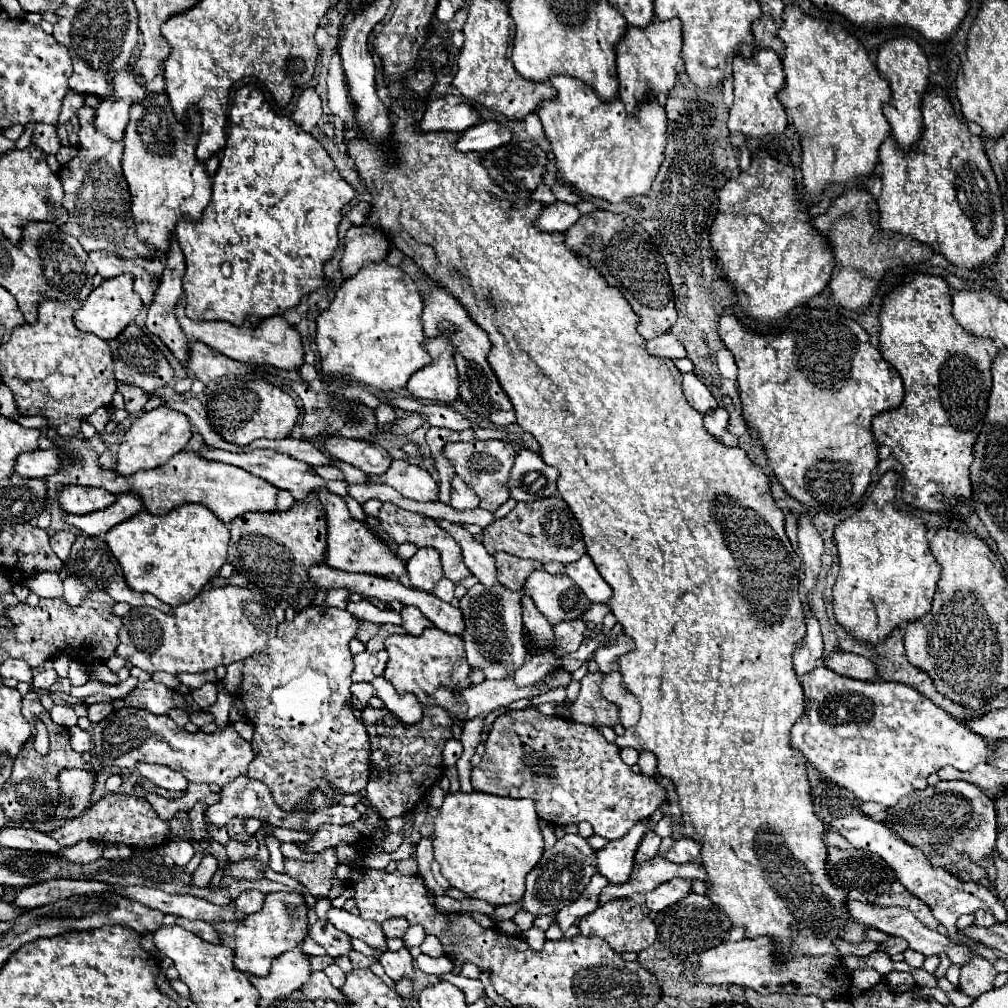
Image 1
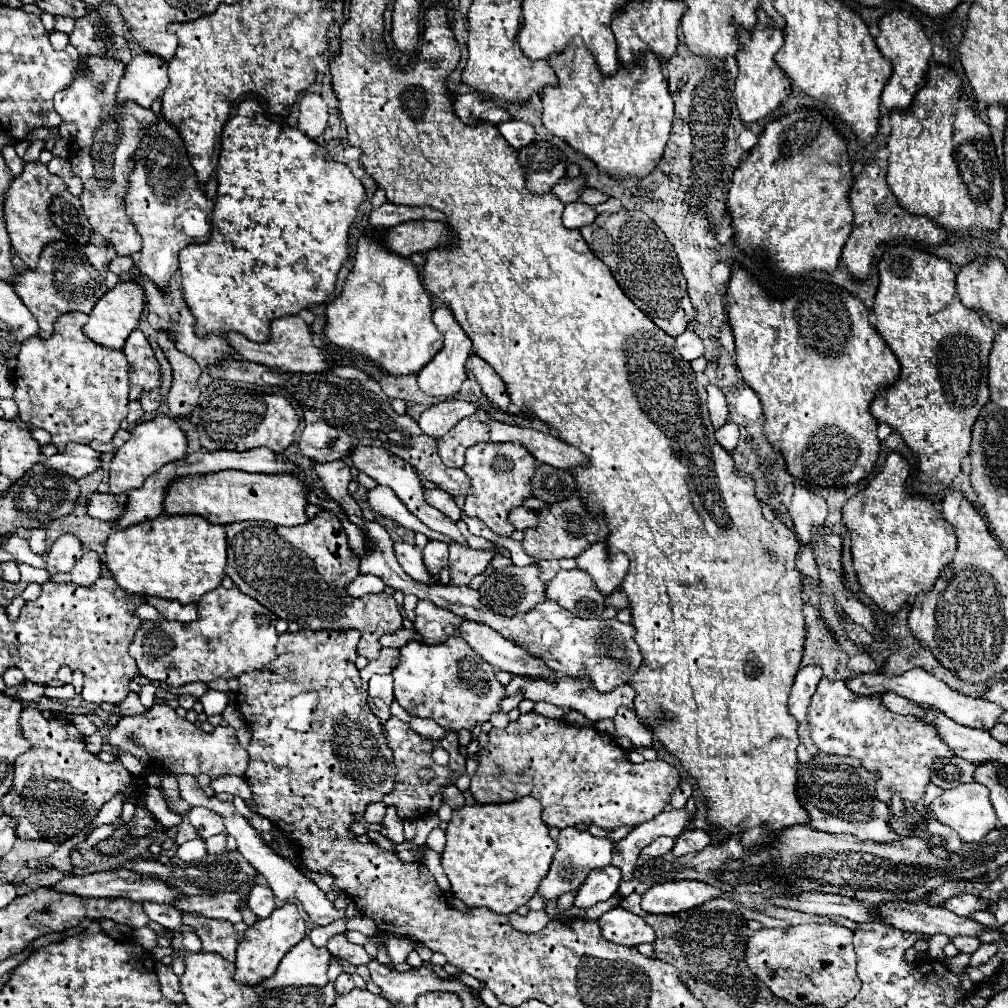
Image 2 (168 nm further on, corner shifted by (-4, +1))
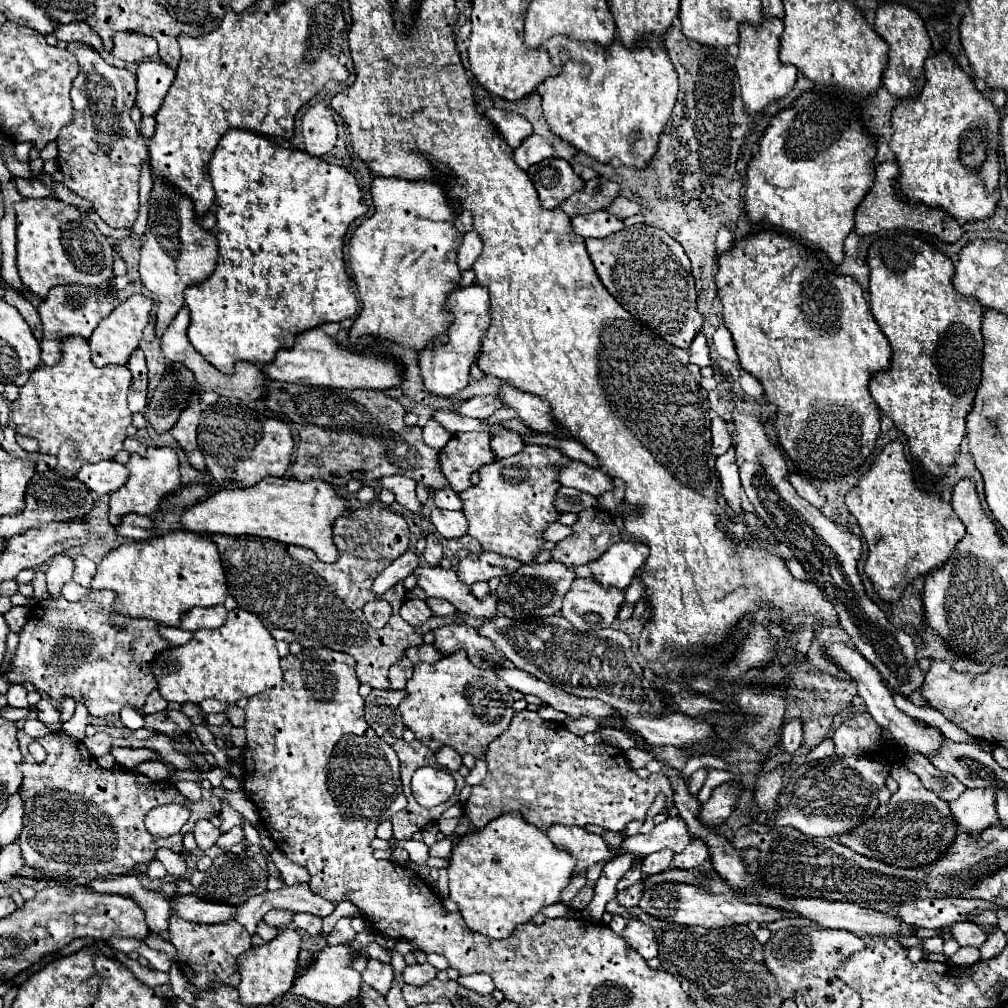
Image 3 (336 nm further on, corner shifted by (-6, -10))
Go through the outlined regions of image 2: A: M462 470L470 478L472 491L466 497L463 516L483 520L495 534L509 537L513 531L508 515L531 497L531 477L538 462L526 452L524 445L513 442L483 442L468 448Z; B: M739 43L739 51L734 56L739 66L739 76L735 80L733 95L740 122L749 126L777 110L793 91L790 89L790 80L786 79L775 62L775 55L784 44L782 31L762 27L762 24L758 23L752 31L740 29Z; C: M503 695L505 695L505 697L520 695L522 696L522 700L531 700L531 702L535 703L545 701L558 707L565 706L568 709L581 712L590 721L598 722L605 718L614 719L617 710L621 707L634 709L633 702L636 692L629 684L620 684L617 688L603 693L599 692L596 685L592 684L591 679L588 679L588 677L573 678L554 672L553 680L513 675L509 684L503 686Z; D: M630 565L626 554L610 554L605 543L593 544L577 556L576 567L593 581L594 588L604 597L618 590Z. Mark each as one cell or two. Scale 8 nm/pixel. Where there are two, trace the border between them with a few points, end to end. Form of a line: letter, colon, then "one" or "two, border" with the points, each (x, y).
A: one
B: one
C: one
D: one

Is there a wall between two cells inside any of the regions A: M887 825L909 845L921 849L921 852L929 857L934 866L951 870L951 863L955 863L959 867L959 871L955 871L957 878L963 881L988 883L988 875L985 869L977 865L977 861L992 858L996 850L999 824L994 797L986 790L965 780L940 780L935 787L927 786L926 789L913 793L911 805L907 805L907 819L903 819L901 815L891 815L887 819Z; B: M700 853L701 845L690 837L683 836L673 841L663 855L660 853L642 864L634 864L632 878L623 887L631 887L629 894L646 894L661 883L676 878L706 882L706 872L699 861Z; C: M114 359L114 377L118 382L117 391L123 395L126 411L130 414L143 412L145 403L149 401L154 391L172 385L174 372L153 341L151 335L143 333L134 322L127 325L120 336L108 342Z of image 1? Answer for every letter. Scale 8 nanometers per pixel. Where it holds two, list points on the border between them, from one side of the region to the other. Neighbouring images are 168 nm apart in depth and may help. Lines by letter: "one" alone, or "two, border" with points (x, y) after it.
A: one
B: two, border (663, 855), (669, 860), (678, 863), (689, 860), (698, 861)
C: two, border (118, 383), (133, 384), (142, 388), (150, 395)

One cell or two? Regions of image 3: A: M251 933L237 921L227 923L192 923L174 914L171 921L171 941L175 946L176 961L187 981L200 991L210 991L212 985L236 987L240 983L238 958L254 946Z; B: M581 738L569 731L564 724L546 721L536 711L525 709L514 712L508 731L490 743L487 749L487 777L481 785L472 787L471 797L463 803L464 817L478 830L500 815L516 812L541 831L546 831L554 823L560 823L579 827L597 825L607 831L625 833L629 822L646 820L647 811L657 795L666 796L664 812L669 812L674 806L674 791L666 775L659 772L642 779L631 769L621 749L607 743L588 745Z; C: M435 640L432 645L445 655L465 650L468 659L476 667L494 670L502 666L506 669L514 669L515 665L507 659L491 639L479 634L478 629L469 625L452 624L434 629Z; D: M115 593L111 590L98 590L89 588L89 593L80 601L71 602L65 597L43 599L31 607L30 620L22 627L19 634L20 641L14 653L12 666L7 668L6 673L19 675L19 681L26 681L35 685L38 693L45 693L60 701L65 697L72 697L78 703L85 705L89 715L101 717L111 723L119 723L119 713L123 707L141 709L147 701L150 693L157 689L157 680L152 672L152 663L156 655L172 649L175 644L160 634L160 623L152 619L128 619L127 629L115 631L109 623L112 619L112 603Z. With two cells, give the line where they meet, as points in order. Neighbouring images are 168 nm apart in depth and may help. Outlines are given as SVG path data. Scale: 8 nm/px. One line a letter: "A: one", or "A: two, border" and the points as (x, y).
A: one
B: one
C: one
D: one

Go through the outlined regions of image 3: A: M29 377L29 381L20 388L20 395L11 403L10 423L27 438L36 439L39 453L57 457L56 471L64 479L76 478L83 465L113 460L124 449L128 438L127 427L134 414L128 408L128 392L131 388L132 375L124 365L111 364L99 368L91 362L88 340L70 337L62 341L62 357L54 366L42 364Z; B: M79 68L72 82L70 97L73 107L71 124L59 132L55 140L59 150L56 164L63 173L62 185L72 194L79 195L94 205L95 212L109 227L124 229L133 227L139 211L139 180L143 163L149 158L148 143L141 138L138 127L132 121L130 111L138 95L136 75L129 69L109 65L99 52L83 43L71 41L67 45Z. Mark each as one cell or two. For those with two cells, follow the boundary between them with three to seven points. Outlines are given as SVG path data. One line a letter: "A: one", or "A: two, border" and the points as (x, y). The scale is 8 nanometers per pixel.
A: one
B: one

